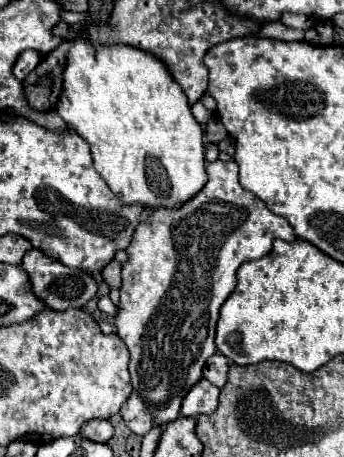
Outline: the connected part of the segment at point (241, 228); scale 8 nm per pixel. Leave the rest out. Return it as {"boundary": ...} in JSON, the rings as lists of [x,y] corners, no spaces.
{"boundary":[[[214,161],[206,165],[208,183],[182,209],[156,209],[140,223],[126,247],[128,261],[122,263],[120,287],[120,315],[116,327],[120,339],[130,351],[132,395],[122,405],[120,415],[136,435],[146,435],[156,423],[170,423],[180,417],[180,403],[186,391],[202,377],[202,367],[210,355],[216,353],[214,335],[222,303],[236,285],[236,271],[242,263],[260,259],[270,253],[274,239],[294,241],[294,229],[284,219],[272,213],[264,201],[254,193],[242,189],[238,181],[238,165],[230,161]]]}

